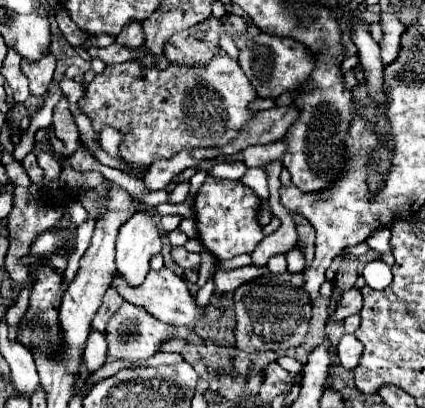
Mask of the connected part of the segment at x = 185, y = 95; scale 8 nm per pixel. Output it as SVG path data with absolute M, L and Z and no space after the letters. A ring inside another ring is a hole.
M221 50L207 66L179 66L171 64L167 70L157 68L141 68L137 60L123 62L117 66L107 66L103 74L97 74L95 80L87 88L87 98L79 100L81 112L85 112L93 120L93 128L99 130L109 124L123 134L121 140L121 156L127 162L135 162L141 166L151 166L157 160L167 160L179 150L191 148L219 148L227 146L239 136L245 122L257 116L249 104L253 104L259 96L251 86L249 78L243 70Z

